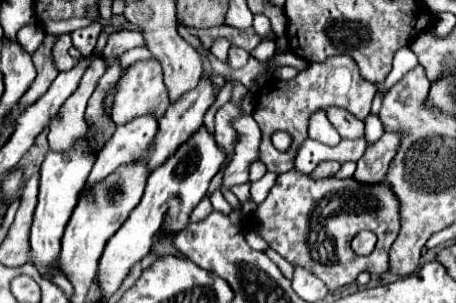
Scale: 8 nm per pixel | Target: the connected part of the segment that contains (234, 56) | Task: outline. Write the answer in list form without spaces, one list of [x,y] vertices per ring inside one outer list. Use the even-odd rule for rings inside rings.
[[[230,46],[228,66],[232,66],[232,68],[242,68],[242,66],[246,66],[248,58],[250,58],[250,54],[248,54],[246,50],[242,50],[242,48],[238,48],[238,46]]]

